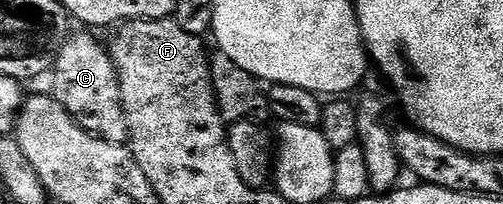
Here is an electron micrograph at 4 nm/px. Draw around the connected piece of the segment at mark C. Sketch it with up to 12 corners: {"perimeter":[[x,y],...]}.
{"perimeter":[[82,31],[52,66],[52,96],[94,137],[130,128],[110,50]]}

